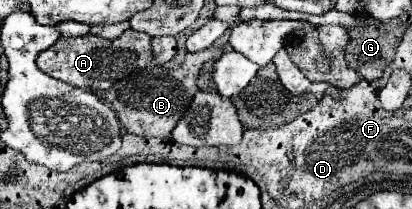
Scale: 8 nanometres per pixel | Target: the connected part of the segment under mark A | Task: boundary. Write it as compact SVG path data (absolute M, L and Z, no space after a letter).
M134 29L124 31L116 39L96 37L92 33L72 39L72 41L56 41L50 49L42 51L38 57L38 69L58 81L64 81L74 87L90 87L90 89L108 89L114 81L128 77L136 69L142 69L154 61L152 37L148 33L138 33Z

